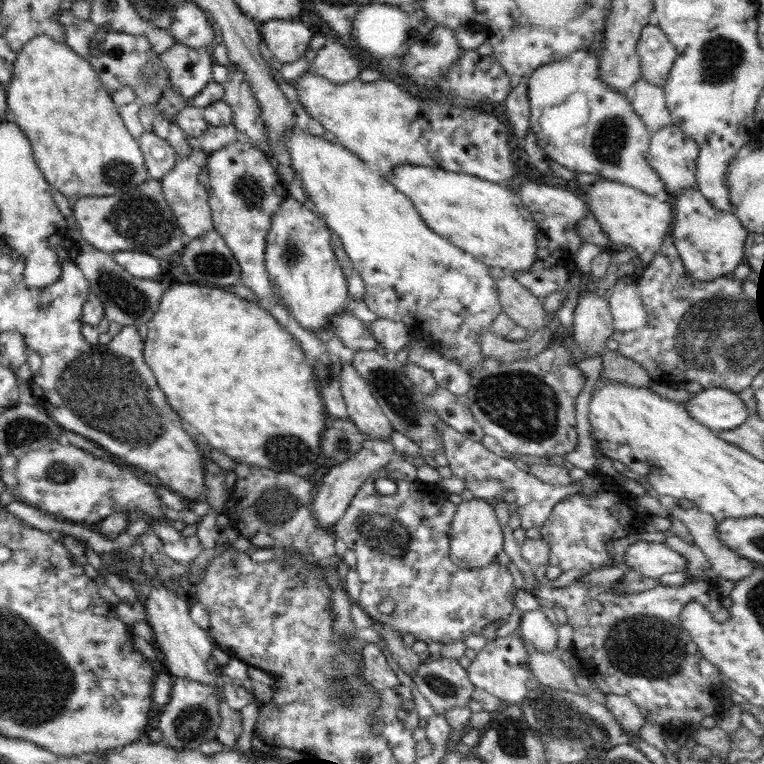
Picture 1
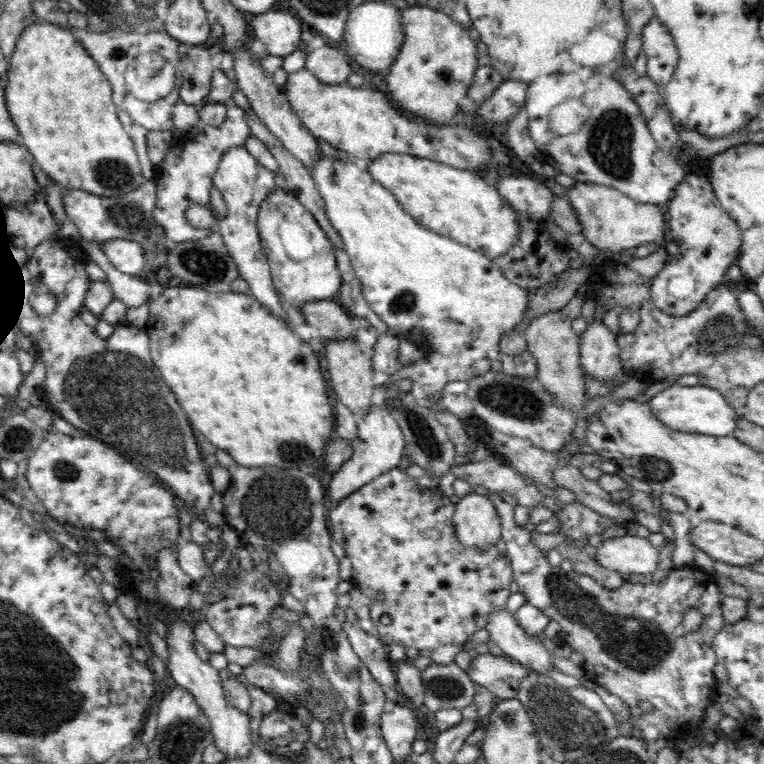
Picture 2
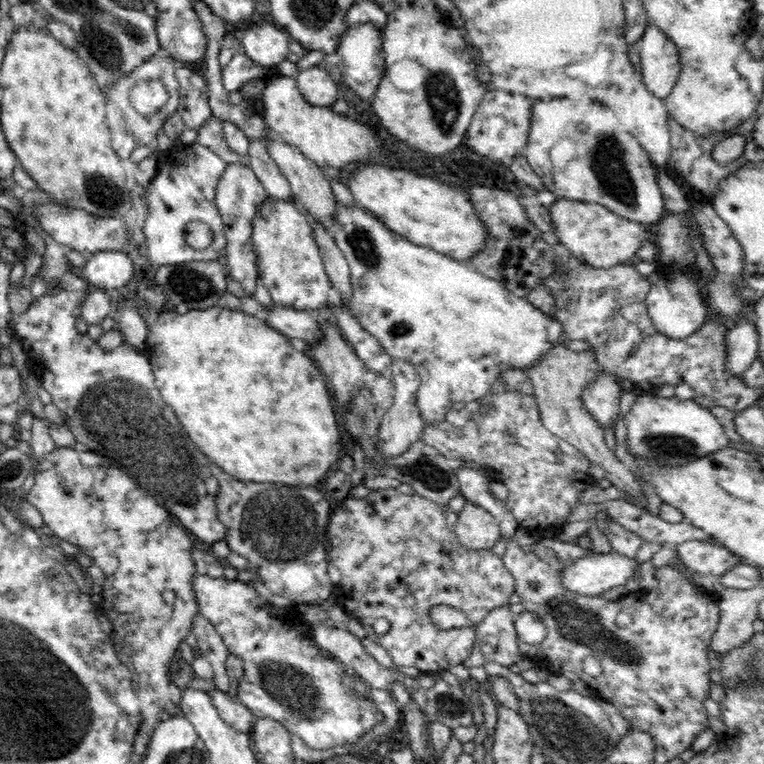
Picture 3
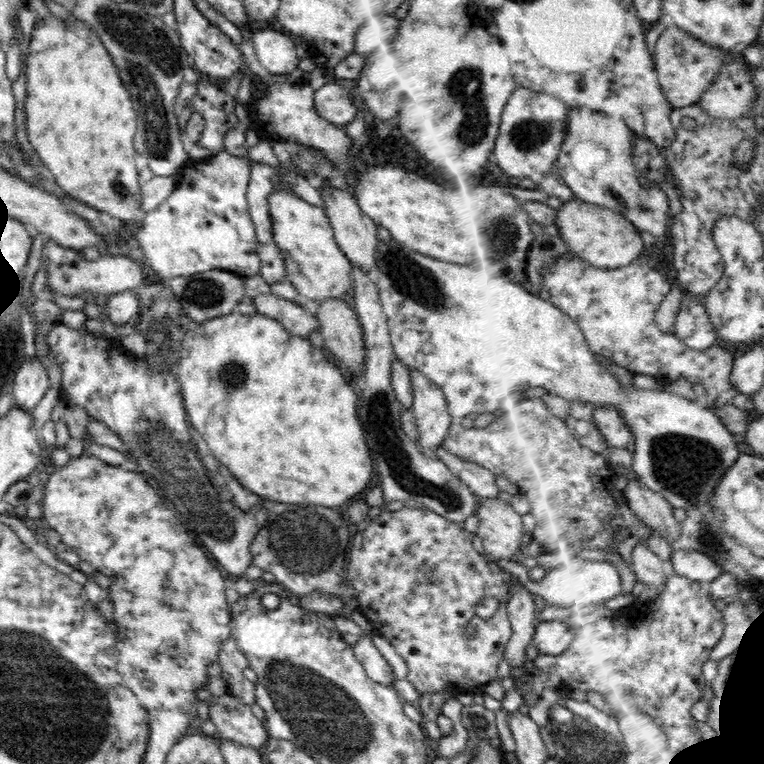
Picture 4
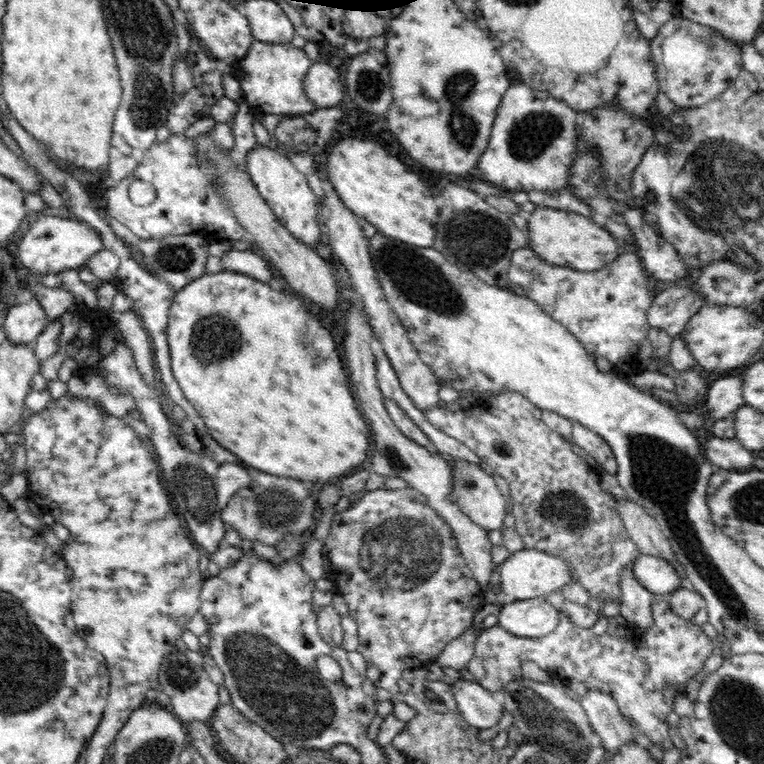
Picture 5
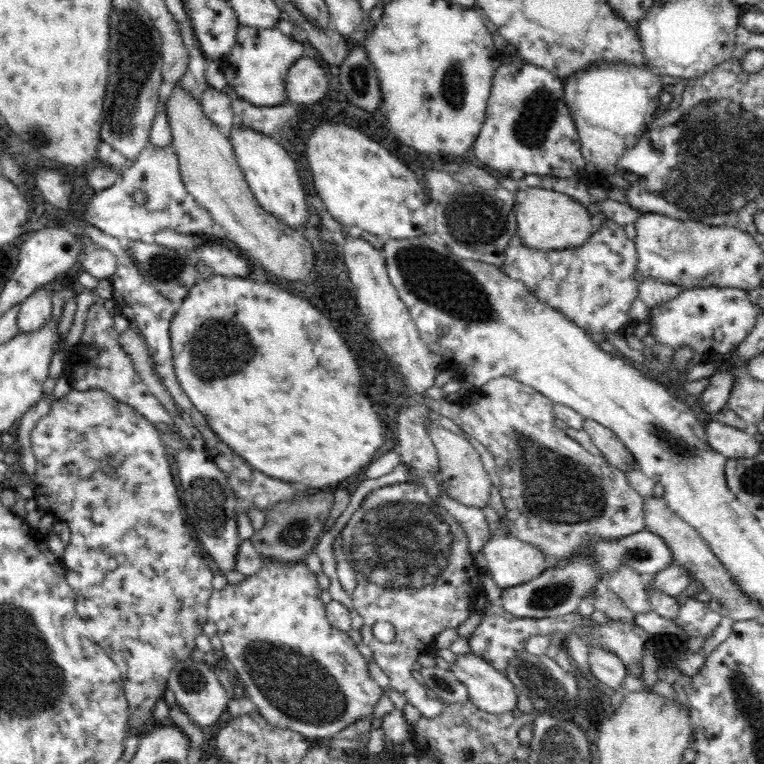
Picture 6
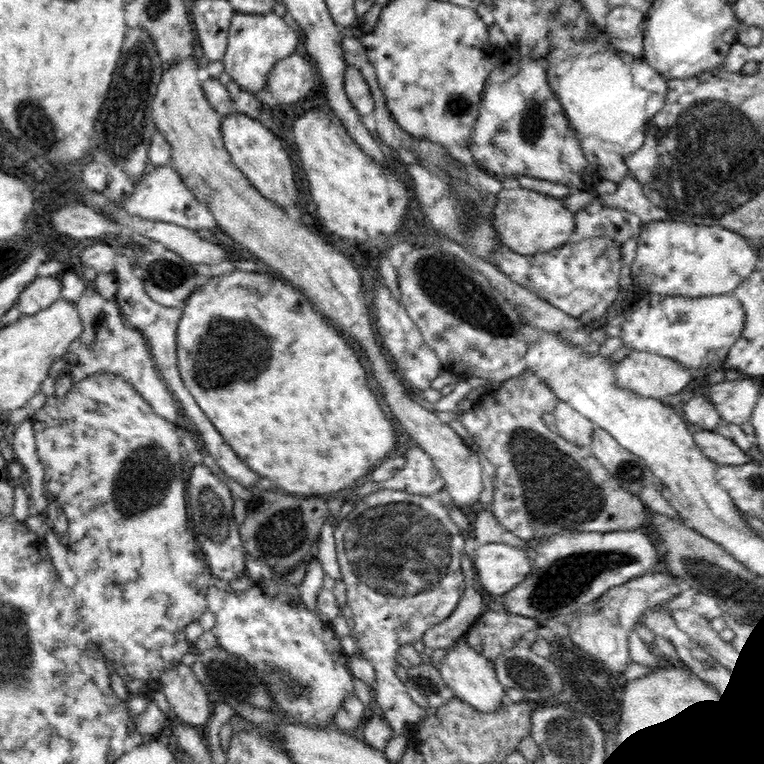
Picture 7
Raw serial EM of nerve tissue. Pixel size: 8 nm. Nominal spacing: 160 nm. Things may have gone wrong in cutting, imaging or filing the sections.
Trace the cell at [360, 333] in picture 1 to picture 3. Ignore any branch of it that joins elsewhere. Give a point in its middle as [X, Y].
[304, 325]

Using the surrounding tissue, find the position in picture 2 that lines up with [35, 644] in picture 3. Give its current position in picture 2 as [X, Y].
[34, 622]

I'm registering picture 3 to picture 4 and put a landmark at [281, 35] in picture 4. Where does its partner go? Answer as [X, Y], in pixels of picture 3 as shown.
[262, 18]

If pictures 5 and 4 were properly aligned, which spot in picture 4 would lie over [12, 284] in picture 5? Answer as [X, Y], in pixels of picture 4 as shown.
[25, 326]

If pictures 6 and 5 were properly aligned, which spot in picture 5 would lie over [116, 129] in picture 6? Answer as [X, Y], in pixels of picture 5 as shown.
[121, 128]

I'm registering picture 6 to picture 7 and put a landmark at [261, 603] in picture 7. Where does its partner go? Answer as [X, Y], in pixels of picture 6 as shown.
[265, 605]

